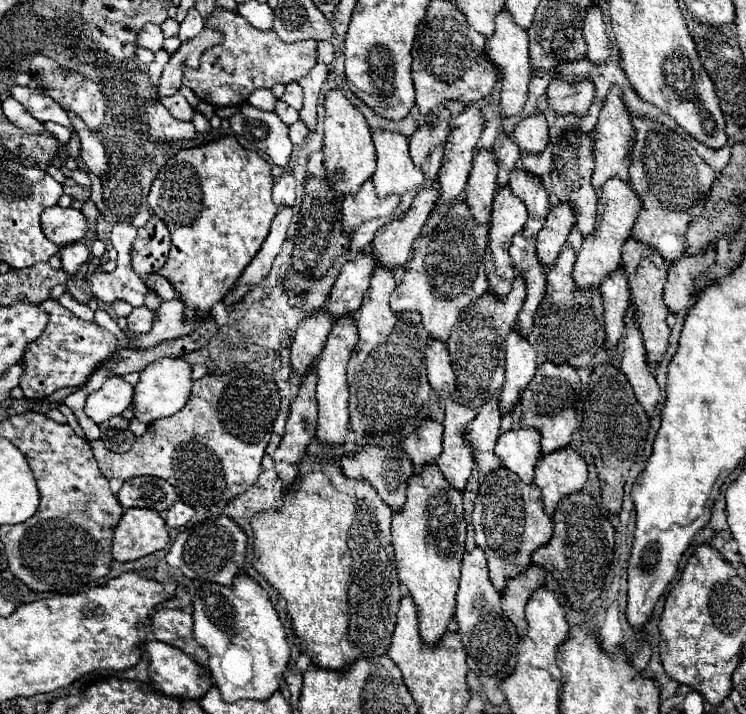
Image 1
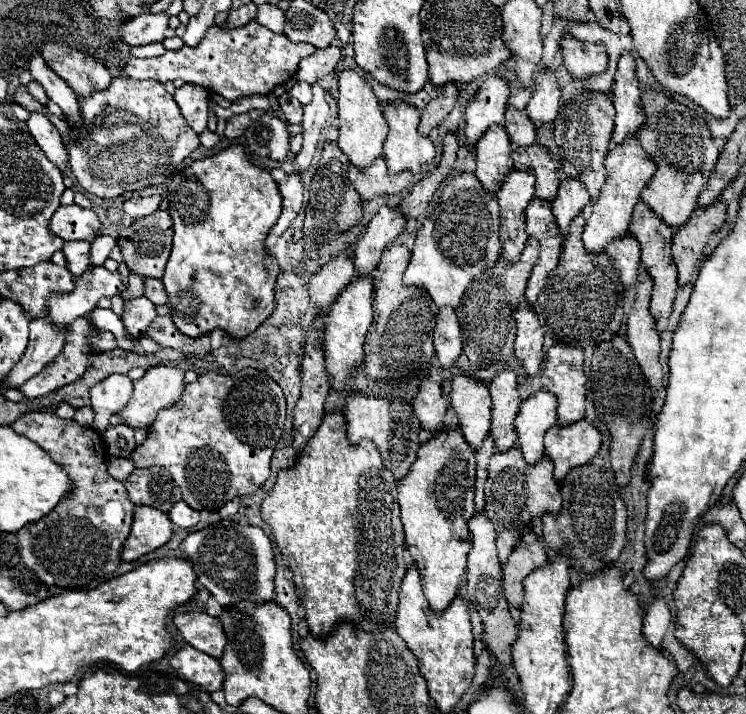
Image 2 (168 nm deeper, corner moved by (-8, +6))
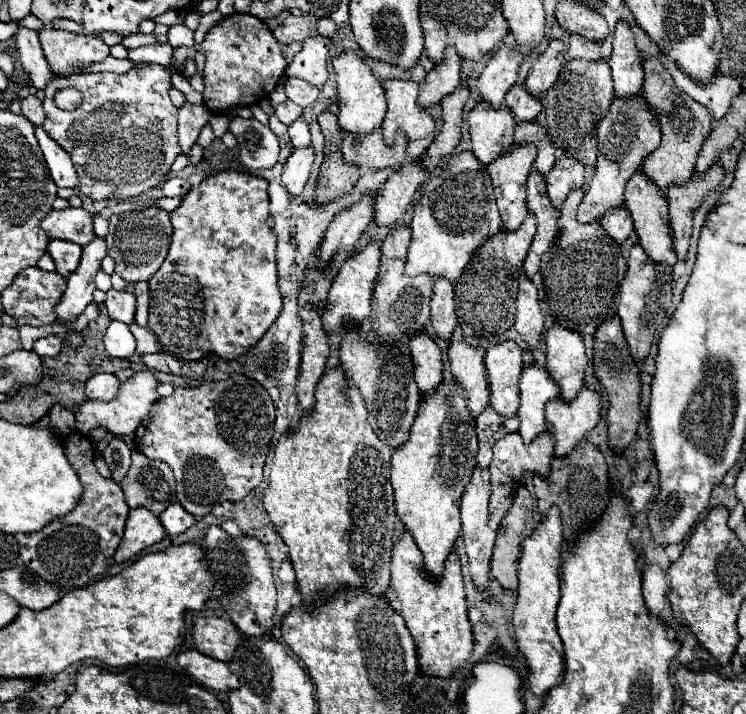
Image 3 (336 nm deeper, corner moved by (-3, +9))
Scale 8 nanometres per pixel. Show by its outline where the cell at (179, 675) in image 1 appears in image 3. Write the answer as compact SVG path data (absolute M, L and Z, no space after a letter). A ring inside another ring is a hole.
M187 649L177 655L177 663L191 675L195 677L205 689L213 691L231 691L239 687L239 681L235 675L229 671L227 663L211 659L197 649Z

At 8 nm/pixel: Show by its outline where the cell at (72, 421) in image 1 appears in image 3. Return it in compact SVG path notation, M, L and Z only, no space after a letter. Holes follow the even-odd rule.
M235 373L225 381L201 381L199 385L175 387L173 395L159 399L149 419L135 431L137 449L149 459L165 461L177 481L177 499L183 509L195 517L211 513L211 509L223 501L241 501L263 481L263 465L273 441L275 407L273 401L255 379Z

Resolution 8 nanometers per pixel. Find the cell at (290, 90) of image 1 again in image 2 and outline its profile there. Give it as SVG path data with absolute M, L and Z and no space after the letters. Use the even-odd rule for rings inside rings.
M296 82L290 90L288 90L296 100L300 100L302 104L308 104L312 100L312 88L306 82Z

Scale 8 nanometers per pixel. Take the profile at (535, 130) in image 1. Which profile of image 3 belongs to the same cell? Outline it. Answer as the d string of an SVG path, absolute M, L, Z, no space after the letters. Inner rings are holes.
M551 39L547 51L539 55L539 59L533 63L533 69L525 81L525 89L533 97L543 97L553 87L563 67L563 53L565 53L565 43L561 39Z

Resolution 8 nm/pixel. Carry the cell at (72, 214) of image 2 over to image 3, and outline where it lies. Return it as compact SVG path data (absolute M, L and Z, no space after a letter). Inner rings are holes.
M67 207L61 211L51 211L43 221L41 227L51 239L65 239L77 245L87 245L95 239L93 233L93 217L85 209Z

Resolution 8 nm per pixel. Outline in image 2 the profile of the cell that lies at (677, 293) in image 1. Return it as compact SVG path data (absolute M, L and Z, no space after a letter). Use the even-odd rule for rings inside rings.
M720 196L716 202L712 202L712 206L706 206L704 210L696 208L692 218L680 230L674 232L672 258L678 266L680 286L684 286L690 280L692 272L696 270L702 258L702 250L710 234L722 226L724 214L726 214L726 202Z

